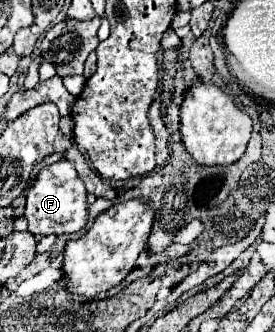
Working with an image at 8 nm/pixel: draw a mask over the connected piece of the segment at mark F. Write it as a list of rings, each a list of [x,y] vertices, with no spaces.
[[[59,160],[51,166],[41,168],[31,192],[27,194],[25,204],[25,218],[29,222],[29,232],[35,236],[61,236],[61,234],[73,234],[81,230],[87,224],[87,204],[85,204],[85,184],[77,176],[77,170],[67,160]]]

